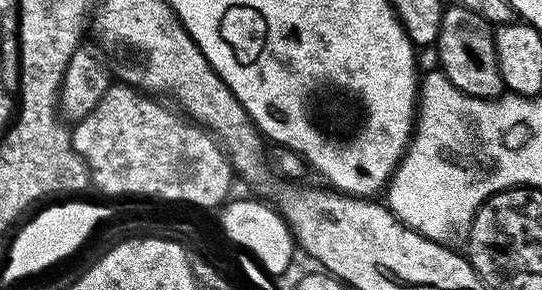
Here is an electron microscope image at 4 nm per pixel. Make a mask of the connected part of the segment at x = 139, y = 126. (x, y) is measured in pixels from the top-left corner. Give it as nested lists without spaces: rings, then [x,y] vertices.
[[[111,84],[106,94],[96,103],[95,109],[73,126],[74,152],[85,160],[95,178],[102,177],[101,190],[111,190],[113,193],[122,190],[157,192],[162,193],[162,196],[189,198],[202,205],[226,200],[223,194],[228,192],[226,185],[232,181],[232,170],[223,146],[203,126],[191,123],[173,108],[165,109],[158,101],[161,100],[133,89],[130,85]]]

